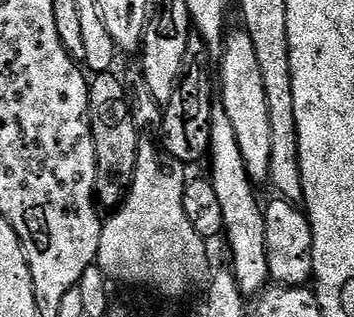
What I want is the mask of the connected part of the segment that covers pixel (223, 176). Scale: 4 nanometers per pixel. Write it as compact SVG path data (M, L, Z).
M221 105L215 106L211 113L209 163L208 178L212 189L216 189L217 199L220 200L220 213L224 213L224 240L230 246L229 270L234 272L234 279L240 285L243 295L261 296L272 279L270 242L266 239L266 213L263 204L258 204L258 195L254 192L256 184L246 172L244 153L240 153L240 144L236 141L232 121Z

